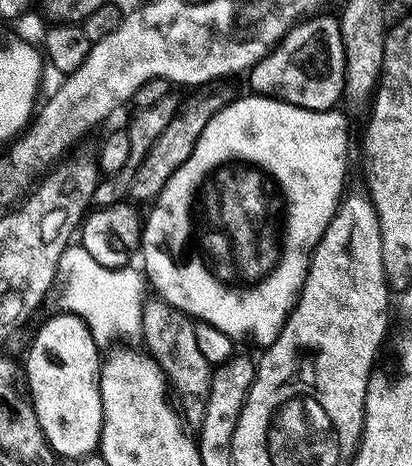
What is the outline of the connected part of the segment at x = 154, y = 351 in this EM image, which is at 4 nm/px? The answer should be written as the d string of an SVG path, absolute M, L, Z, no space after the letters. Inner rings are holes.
M158 298L149 299L144 305L142 326L140 327L140 336L145 344L143 347L146 349L147 355L151 356L156 365L164 372L165 381L178 405L179 415L182 417L183 423L188 426L191 424L192 426L199 426L203 422L206 404L212 389L212 373L214 371L213 365L208 364L206 358L198 351L198 341L194 338L195 329L196 324L189 317L185 316L183 312L175 311L169 304Z

